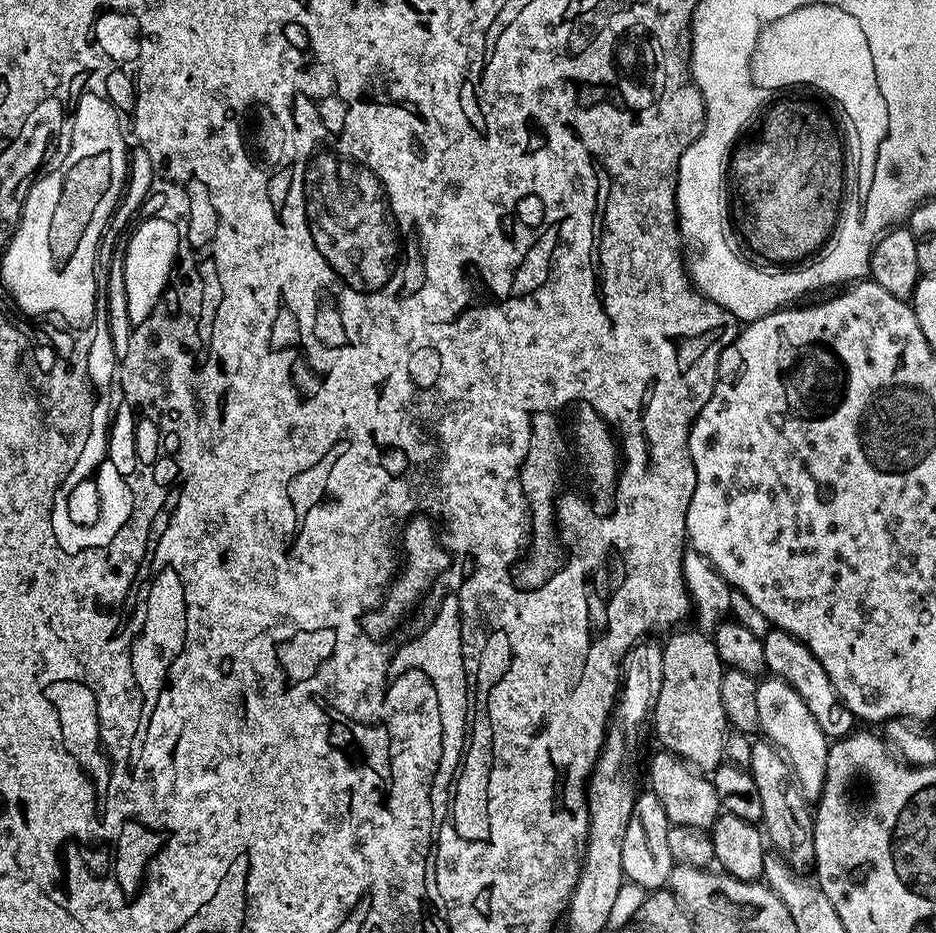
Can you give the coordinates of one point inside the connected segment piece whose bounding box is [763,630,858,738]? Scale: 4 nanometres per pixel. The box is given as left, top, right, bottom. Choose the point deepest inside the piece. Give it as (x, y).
(791, 660)

